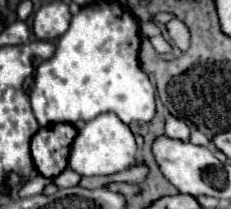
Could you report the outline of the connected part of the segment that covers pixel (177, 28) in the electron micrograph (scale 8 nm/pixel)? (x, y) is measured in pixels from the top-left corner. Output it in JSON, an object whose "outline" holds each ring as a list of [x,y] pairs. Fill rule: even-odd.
{"outline":[[[178,18],[170,20],[170,22],[168,22],[168,32],[170,32],[174,44],[176,44],[182,52],[186,52],[186,50],[190,48],[190,30],[188,30],[188,26],[186,26],[182,20],[178,20]]]}

